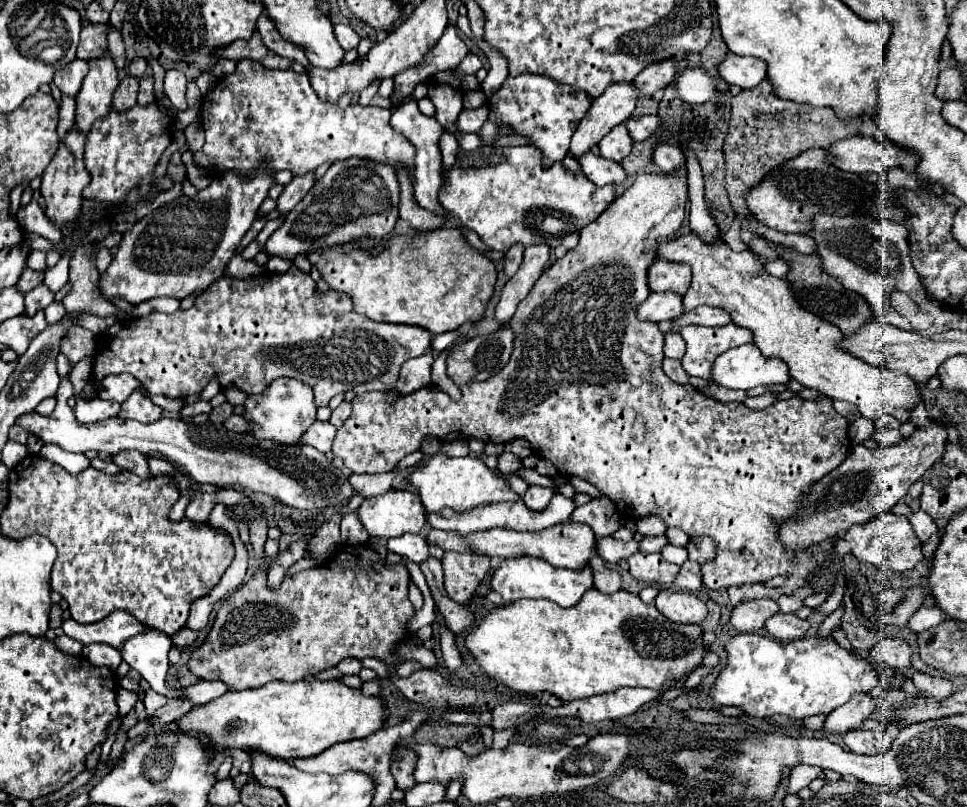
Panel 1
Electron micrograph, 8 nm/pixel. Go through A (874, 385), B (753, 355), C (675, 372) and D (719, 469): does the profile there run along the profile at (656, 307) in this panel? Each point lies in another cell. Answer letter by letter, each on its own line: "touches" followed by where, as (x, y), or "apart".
A: touches (682, 305)
B: apart
C: apart
D: touches (636, 312)

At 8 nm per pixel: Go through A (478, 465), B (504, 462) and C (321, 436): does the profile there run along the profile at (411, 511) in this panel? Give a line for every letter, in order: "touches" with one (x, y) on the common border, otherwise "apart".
A: touches (422, 504)
B: apart
C: apart

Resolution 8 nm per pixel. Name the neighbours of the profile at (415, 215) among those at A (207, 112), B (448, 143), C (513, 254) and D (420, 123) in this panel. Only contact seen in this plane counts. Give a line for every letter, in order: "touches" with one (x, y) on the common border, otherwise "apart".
A: touches (408, 179)
B: apart
C: apart
D: touches (423, 207)

